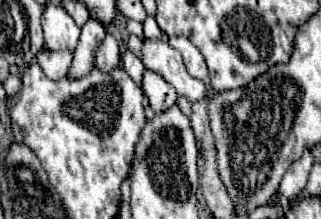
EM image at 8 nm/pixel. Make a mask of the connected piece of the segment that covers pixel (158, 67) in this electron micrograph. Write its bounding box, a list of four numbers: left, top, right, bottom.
[142,40,206,102]

